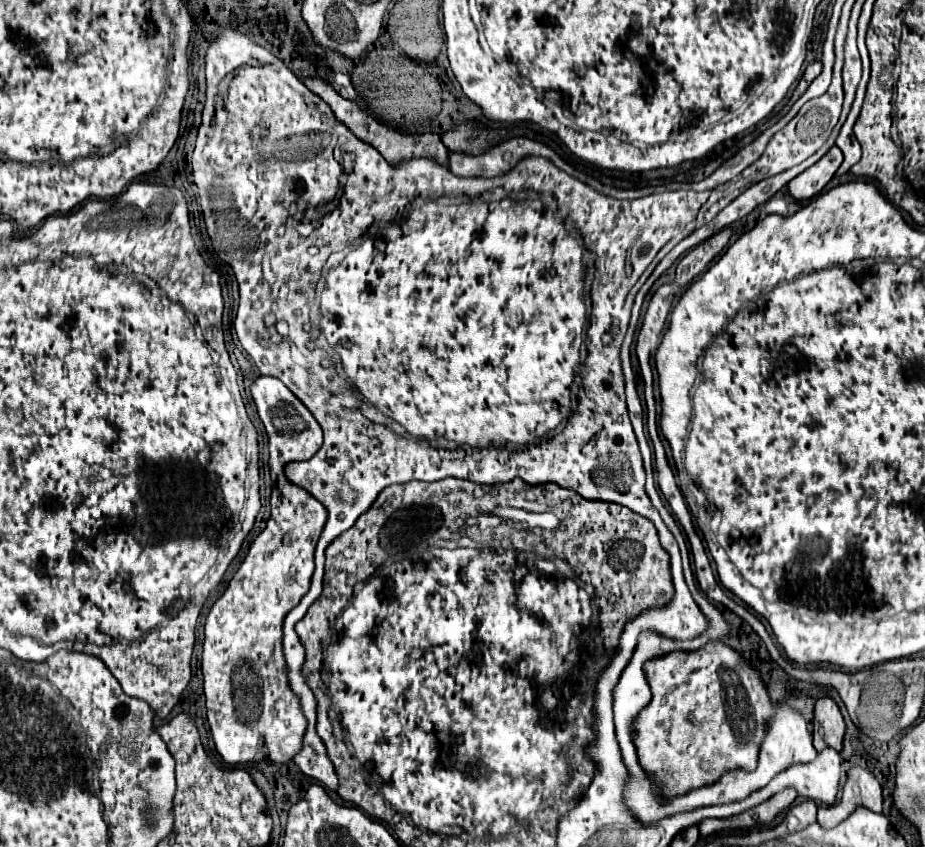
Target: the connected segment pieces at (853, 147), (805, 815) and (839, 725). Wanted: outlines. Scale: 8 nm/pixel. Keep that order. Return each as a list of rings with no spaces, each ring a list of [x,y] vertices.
[[[843,124],[841,132],[837,136],[837,146],[841,148],[841,152],[845,156],[841,168],[837,170],[837,176],[841,176],[841,174],[849,172],[849,168],[861,158],[861,146],[859,146],[855,134],[853,134],[853,124]]]
[[[805,800],[799,806],[793,806],[785,820],[797,820],[797,830],[803,830],[805,826],[815,822],[815,816],[817,816],[817,806],[811,800]]]
[[[831,698],[817,700],[815,720],[813,720],[815,750],[823,750],[829,746],[829,748],[841,752],[843,736],[845,736],[845,722],[843,722],[843,716],[841,716],[837,704]]]

